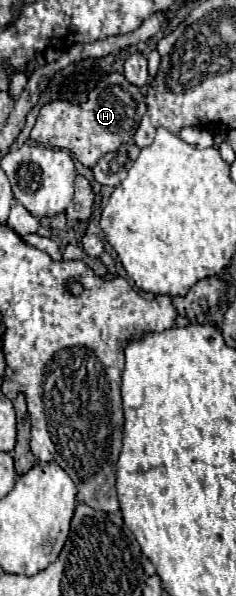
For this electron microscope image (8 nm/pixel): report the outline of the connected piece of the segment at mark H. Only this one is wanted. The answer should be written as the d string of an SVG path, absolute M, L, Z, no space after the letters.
M113 72L103 76L91 90L89 98L81 104L57 98L39 110L35 128L31 130L31 140L37 144L47 144L51 148L69 150L83 166L91 168L103 154L115 152L119 146L127 144L141 116L145 114L145 96L141 90L125 80L123 74Z

